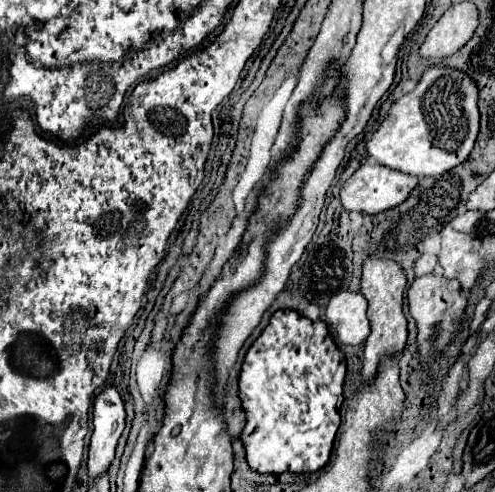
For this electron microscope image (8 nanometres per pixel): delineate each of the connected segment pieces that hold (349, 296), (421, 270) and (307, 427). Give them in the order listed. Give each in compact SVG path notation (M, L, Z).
M339 291L331 297L331 301L327 303L327 309L325 309L325 317L327 317L327 323L335 329L339 343L361 345L365 341L365 337L369 335L369 321L367 321L365 311L367 311L367 303L365 303L365 297L361 293Z
M423 253L417 261L415 261L415 277L421 277L421 275L427 275L427 273L433 273L433 267L437 265L437 257L431 255L431 253Z
M283 309L275 311L269 325L249 347L239 373L239 399L245 411L245 427L239 439L245 445L247 465L257 473L313 473L329 463L335 433L341 423L343 379L347 363L343 351L335 345L323 321L311 321L305 315Z

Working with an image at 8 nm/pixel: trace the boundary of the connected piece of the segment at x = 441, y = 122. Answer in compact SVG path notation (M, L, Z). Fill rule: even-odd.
M429 67L417 87L391 105L379 129L365 143L365 151L377 163L407 175L441 175L469 157L477 131L477 85L457 69Z

